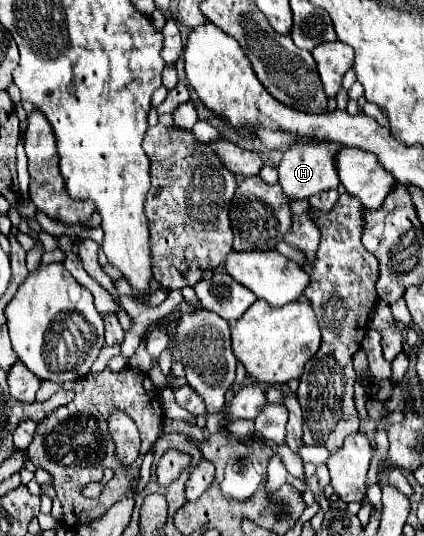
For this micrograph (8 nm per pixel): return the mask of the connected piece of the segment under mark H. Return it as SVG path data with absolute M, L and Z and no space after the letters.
M295 144L291 146L279 164L279 186L283 188L283 196L289 200L311 198L313 194L333 190L339 186L339 176L335 172L335 152L339 152L341 144Z

